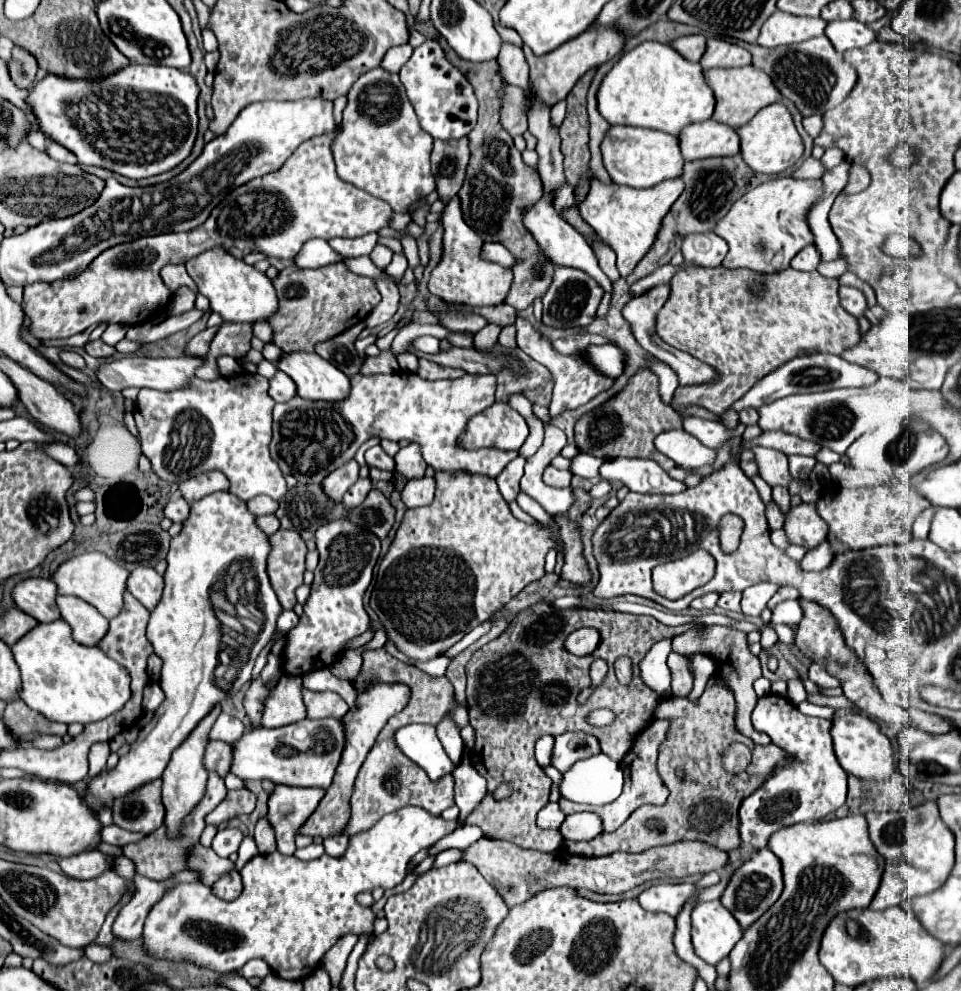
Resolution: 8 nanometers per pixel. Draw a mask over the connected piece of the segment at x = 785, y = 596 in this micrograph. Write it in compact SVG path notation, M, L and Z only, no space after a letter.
M781 586L779 588L779 592L767 602L767 606L769 608L773 608L775 604L779 604L779 602L783 602L783 600L795 600L795 598L799 598L799 590L795 590L793 586L791 588L787 588L787 586Z

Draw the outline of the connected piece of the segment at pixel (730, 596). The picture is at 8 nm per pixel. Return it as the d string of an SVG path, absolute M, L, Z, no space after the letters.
M727 592L727 594L721 594L719 600L717 600L717 606L721 606L723 610L731 610L731 612L741 612L741 592Z

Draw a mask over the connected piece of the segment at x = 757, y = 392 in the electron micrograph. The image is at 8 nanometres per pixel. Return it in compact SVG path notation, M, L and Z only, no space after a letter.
M811 354L811 356L797 356L789 362L785 362L783 366L779 366L777 370L773 370L771 374L767 374L765 378L761 378L743 398L739 398L733 404L733 410L741 412L743 408L759 408L765 406L777 398L783 396L791 396L791 394L803 394L803 392L823 392L823 390L833 390L833 388L859 388L859 386L871 386L873 382L877 382L877 374L851 364L847 360L843 360L841 356L835 354Z

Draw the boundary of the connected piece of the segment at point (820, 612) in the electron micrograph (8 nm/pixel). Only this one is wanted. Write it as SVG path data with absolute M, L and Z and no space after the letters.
M801 600L801 608L803 608L803 620L799 622L797 630L795 630L795 646L813 662L821 662L831 674L835 674L841 682L843 682L843 696L847 700L851 700L855 706L859 706L863 712L867 712L871 718L879 718L885 722L897 722L895 718L895 710L891 710L883 698L879 696L879 692L873 686L873 678L869 676L869 672L865 670L865 666L849 652L849 648L845 646L845 638L841 636L841 630L835 622L835 618L821 606Z

